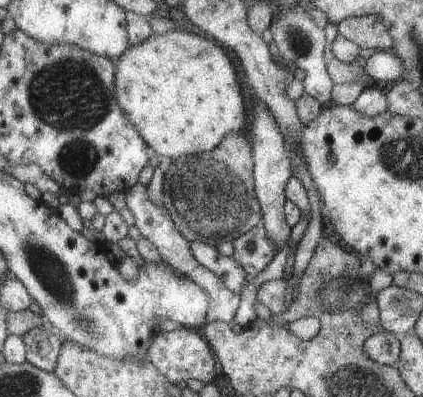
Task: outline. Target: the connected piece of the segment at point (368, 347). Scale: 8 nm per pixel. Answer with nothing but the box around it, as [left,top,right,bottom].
[363,332,400,367]

